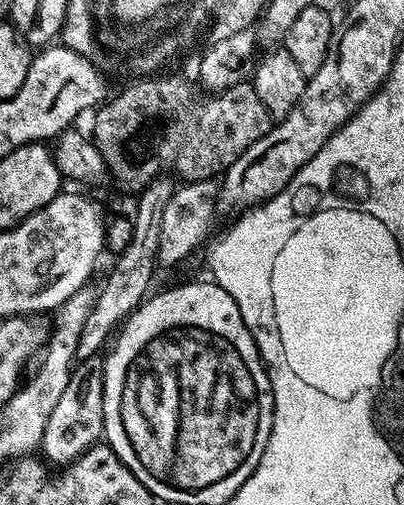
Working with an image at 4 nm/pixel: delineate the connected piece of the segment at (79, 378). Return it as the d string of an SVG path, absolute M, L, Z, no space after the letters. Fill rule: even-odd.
M98 357L84 361L79 366L80 370L78 367L72 373L65 392L61 392L61 400L57 400L57 408L49 412L49 424L45 424L41 454L52 467L55 465L55 468L62 468L71 465L89 447L96 445L103 438L103 421L105 420L103 365L104 363Z

